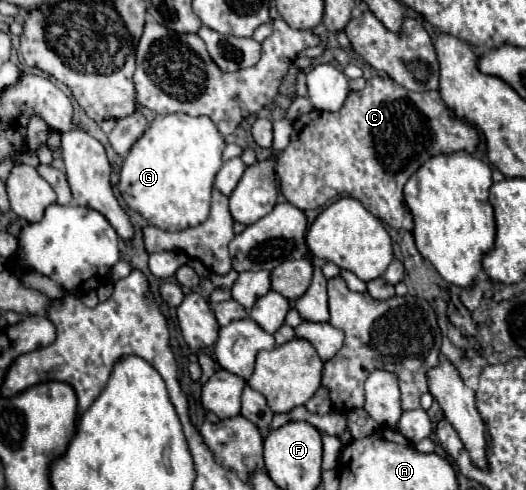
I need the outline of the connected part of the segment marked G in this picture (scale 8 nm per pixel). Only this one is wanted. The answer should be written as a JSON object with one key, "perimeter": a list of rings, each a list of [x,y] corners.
{"perimeter":[[[170,114],[170,116],[156,116],[144,136],[134,144],[130,154],[124,160],[120,170],[118,188],[122,190],[122,198],[140,216],[148,220],[148,224],[160,230],[186,230],[202,224],[210,214],[210,196],[214,176],[222,166],[222,152],[224,152],[224,138],[216,130],[210,118],[206,116],[186,116],[186,114]]]}

